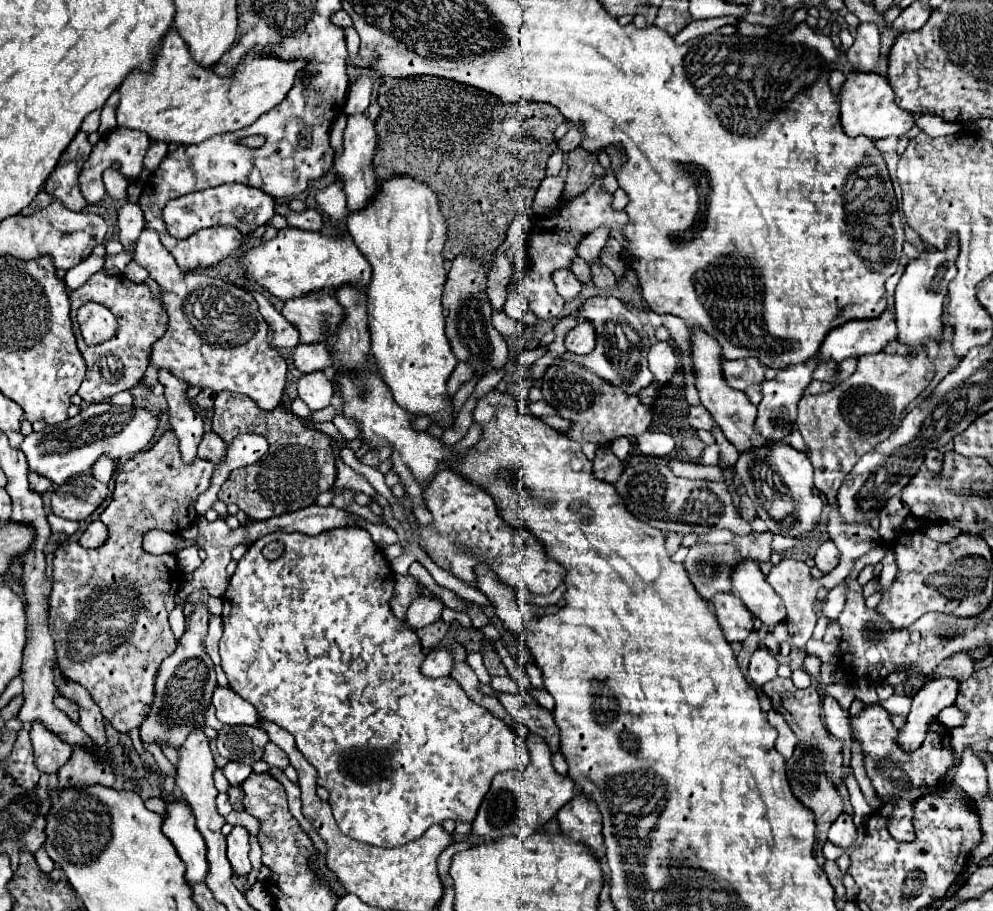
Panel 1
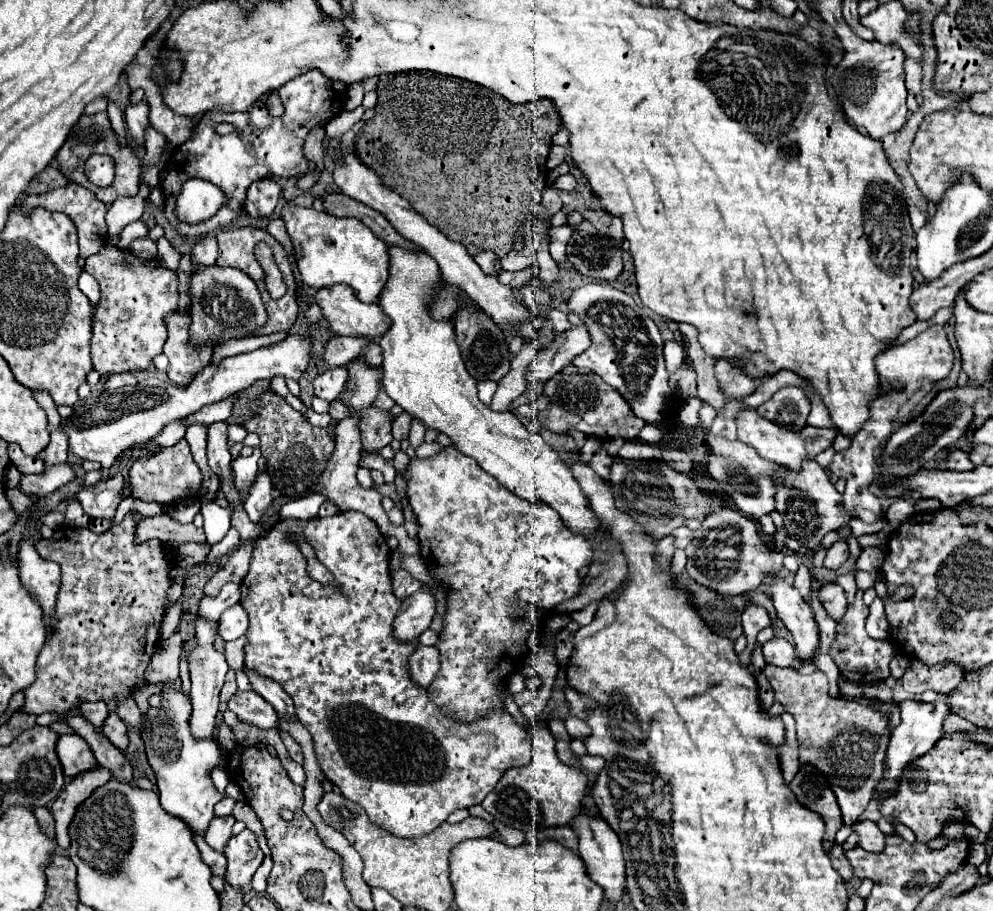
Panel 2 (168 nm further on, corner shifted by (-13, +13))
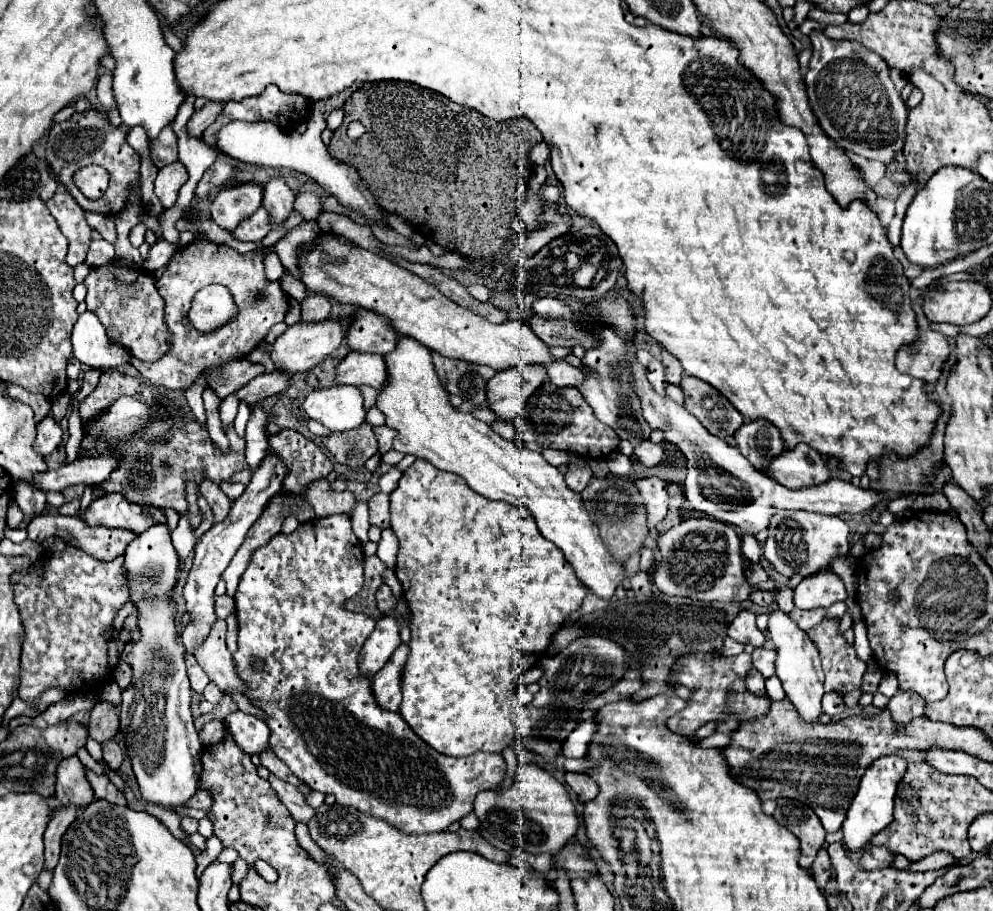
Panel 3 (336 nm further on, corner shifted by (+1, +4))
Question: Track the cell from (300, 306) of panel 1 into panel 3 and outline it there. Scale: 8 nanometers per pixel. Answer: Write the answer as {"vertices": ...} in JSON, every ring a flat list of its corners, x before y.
{"vertices":[[355,309,349,317,345,341,351,351,359,353,379,353,385,355,395,349,397,333,385,317,379,317,365,309]]}

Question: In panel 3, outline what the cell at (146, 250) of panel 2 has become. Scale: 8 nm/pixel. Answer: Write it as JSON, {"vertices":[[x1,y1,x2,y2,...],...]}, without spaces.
{"vertices":[[87,213,87,221,91,227,95,227,101,237,109,243,115,243,117,241,117,231,115,231,115,223,113,223,113,217,109,215,97,215,97,213]]}

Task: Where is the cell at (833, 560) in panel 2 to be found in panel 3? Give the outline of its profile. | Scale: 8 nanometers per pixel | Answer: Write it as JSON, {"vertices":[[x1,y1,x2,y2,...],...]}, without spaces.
{"vertices":[[825,569,825,573,815,573,813,577,805,577,795,587,795,607,799,609,815,609,815,607,829,607,837,601,855,601,847,595,843,579,833,571]]}

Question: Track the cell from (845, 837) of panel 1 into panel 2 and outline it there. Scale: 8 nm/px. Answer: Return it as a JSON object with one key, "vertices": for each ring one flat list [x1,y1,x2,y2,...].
{"vertices":[[859,822,859,824,853,824,851,826,853,832,859,836,859,846,867,852,883,852,885,848,885,834,879,830,879,826,875,822]]}

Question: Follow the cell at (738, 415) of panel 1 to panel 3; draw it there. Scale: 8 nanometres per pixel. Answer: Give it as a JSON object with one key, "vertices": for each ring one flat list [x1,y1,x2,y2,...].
{"vertices":[[803,443,795,449,785,449,781,455,773,457,773,461,769,463,769,473,773,479,789,489,823,483,833,477,833,473,825,469,821,453]]}

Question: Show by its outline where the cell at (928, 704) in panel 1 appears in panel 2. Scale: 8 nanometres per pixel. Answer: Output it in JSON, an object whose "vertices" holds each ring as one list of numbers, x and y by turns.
{"vertices":[[949,694,939,696,937,704,925,704,925,702,919,704,919,702,913,702,913,700,901,702,901,724,891,734,887,756,885,756,883,778,873,790,873,800,879,800,879,796,883,796,883,798,893,796,897,792,897,788,899,788,899,782,901,782,905,766,909,762,913,762,915,758,927,754,935,746,935,742,941,738,943,720,945,720,945,716,951,714,951,710,947,708,947,698,949,698]]}

